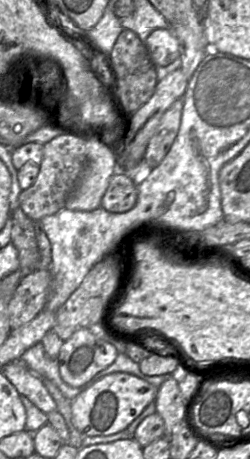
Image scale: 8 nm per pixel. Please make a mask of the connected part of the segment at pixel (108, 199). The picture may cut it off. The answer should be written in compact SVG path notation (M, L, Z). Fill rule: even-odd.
M117 170L101 200L101 207L113 213L123 213L134 207L137 201L137 183L133 176L124 170Z

